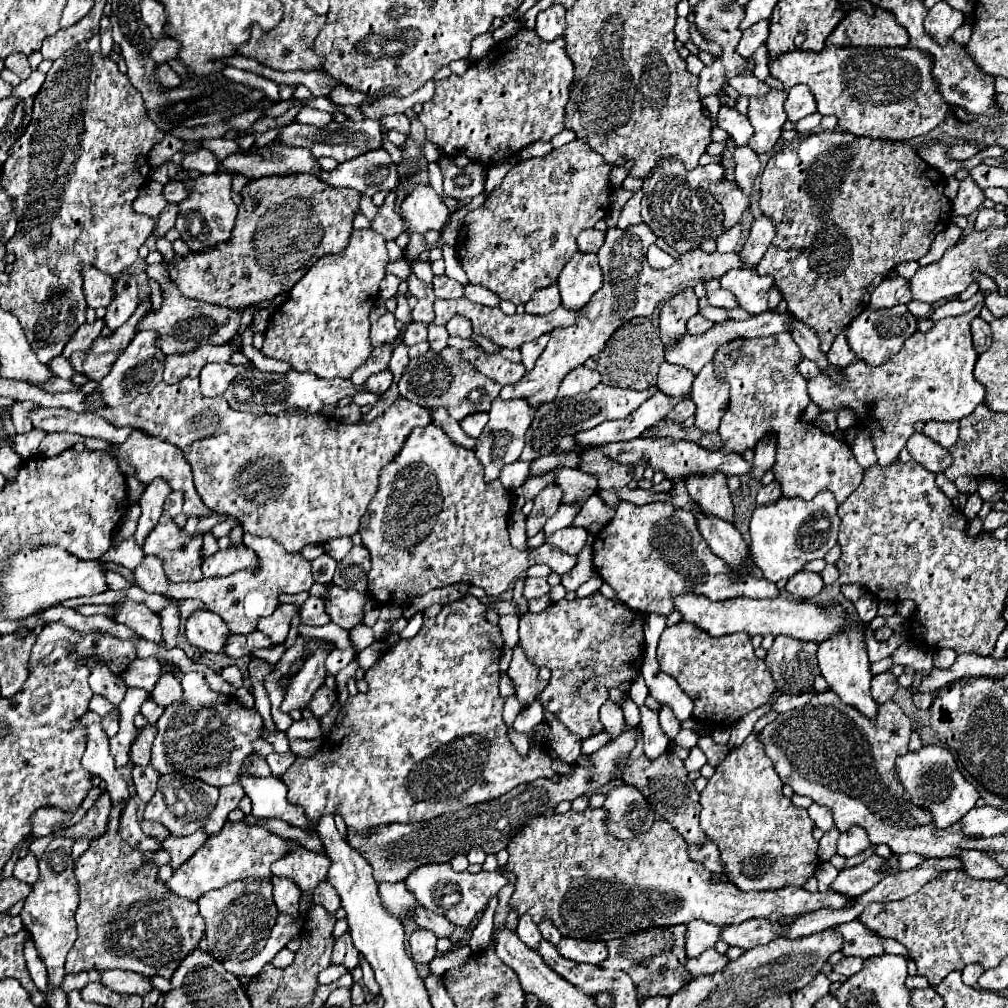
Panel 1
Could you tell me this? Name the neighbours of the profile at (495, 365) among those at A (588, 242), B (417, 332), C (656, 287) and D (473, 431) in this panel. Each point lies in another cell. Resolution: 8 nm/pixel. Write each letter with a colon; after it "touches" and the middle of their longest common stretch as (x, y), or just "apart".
A: apart
B: apart
C: touches (514, 382)
D: apart

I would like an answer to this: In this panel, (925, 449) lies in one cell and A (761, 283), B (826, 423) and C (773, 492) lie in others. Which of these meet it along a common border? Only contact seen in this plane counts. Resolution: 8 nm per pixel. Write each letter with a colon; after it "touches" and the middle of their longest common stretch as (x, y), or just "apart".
A: apart
B: apart
C: apart

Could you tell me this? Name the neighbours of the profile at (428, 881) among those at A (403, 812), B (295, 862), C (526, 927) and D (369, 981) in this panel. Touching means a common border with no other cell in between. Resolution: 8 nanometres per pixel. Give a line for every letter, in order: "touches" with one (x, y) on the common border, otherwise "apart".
A: apart
B: apart
C: apart
D: apart

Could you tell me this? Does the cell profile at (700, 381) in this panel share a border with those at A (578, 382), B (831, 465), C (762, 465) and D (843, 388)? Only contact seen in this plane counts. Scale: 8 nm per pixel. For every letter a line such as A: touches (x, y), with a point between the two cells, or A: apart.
A: apart
B: touches (729, 392)
C: apart
D: apart

